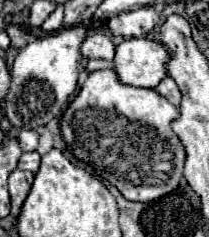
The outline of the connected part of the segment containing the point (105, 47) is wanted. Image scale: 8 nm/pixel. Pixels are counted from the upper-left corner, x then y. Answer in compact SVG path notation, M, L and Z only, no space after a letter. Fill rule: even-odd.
M93 33L93 35L85 37L85 41L81 43L81 55L87 59L111 61L115 55L115 45L113 45L111 37L107 37L103 33Z

